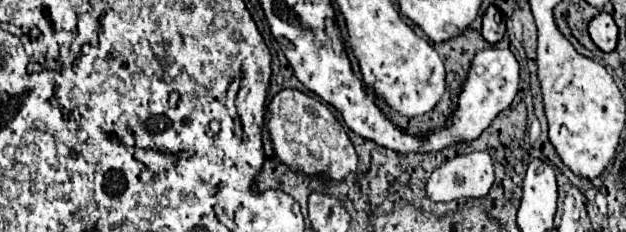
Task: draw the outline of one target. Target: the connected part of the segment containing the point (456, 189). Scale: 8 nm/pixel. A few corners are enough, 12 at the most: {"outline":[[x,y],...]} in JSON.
{"outline":[[488,150],[444,160],[428,198],[482,198],[494,184]]}

